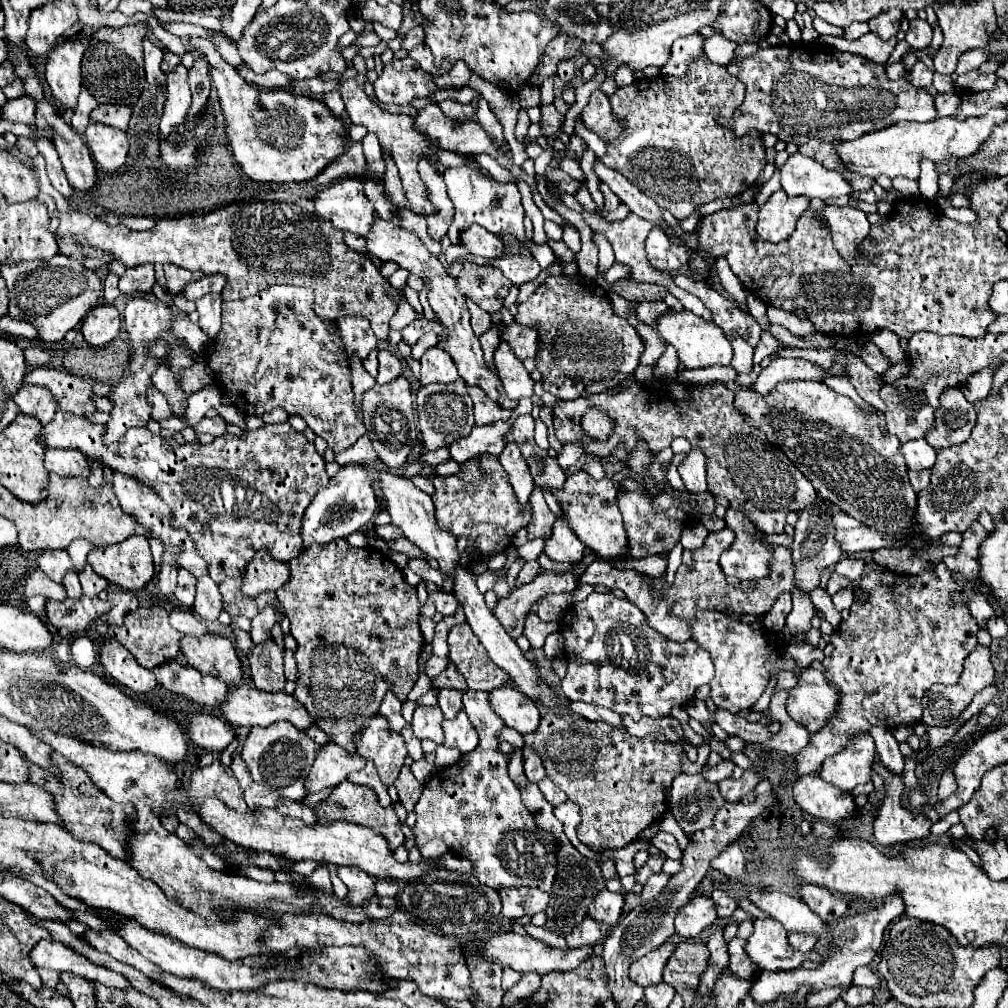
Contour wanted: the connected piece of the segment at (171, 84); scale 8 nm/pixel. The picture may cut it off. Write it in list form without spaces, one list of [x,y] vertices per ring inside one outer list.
[[[177,66],[173,72],[167,74],[167,100],[161,116],[161,136],[167,136],[173,126],[179,126],[189,110],[191,94],[187,82],[187,68]]]

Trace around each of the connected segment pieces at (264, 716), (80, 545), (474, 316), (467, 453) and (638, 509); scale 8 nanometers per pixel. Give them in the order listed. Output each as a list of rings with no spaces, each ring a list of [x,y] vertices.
[[[243,684],[239,688],[229,690],[227,700],[221,702],[221,706],[217,706],[213,710],[213,714],[217,714],[219,718],[225,718],[233,728],[253,728],[253,726],[265,728],[265,726],[271,726],[279,720],[287,720],[293,726],[297,726],[299,730],[305,730],[311,724],[307,710],[293,696],[289,696],[285,692],[277,692],[277,694],[263,692],[263,690],[257,690],[257,688],[249,688],[249,684]]]
[[[81,538],[71,542],[71,546],[67,548],[67,552],[69,552],[69,556],[71,556],[71,560],[73,560],[73,564],[75,564],[77,570],[81,570],[81,568],[87,564],[87,556],[89,556],[89,552],[91,552],[93,548],[95,548],[93,544],[87,544],[87,542],[81,540]]]
[[[467,298],[466,303],[471,315],[470,321],[473,332],[479,337],[493,325],[493,321],[490,314],[480,309],[471,299]]]
[[[521,398],[519,406],[513,410],[513,418],[501,420],[501,422],[495,422],[495,424],[489,424],[489,426],[475,426],[473,432],[467,438],[451,444],[451,448],[449,448],[451,458],[459,464],[469,462],[469,458],[481,458],[481,454],[493,454],[495,458],[499,458],[501,450],[507,446],[505,436],[509,434],[509,430],[513,426],[513,420],[519,414],[525,414],[527,408],[533,408],[531,400]]]
[[[619,492],[617,504],[623,514],[627,534],[631,536],[629,538],[629,548],[631,548],[629,554],[633,558],[645,558],[649,554],[659,554],[659,552],[671,550],[679,542],[681,530],[687,524],[687,514],[677,508],[669,508],[661,514],[655,514],[655,510],[651,508],[651,494],[649,492]]]

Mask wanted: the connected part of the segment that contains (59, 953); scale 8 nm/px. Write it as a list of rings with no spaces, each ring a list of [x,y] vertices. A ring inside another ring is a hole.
[[[51,940],[37,942],[37,946],[33,946],[33,950],[29,952],[29,958],[37,968],[49,968],[57,972],[75,972],[77,976],[83,976],[91,982],[101,982],[105,986],[115,986],[115,988],[129,988],[127,978],[123,978],[121,974],[107,970],[103,966],[95,966],[93,962],[89,962],[83,956],[77,956],[71,948],[59,942],[51,942]]]

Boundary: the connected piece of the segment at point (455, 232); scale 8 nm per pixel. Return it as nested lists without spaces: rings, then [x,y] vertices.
[[[465,156],[463,166],[447,168],[443,172],[443,176],[445,176],[445,184],[447,184],[447,194],[449,194],[451,202],[455,204],[455,218],[453,218],[453,222],[449,226],[449,232],[447,232],[447,236],[451,238],[453,244],[459,244],[461,230],[469,228],[471,224],[479,224],[479,226],[487,228],[493,234],[513,234],[515,238],[523,240],[523,244],[531,250],[533,258],[539,262],[541,268],[547,268],[553,262],[559,262],[553,256],[553,250],[547,244],[537,246],[533,242],[527,242],[525,232],[523,232],[525,212],[523,212],[523,206],[521,206],[521,194],[519,194],[515,184],[501,184],[493,176],[485,174],[481,170],[481,166],[477,164],[475,156]]]

